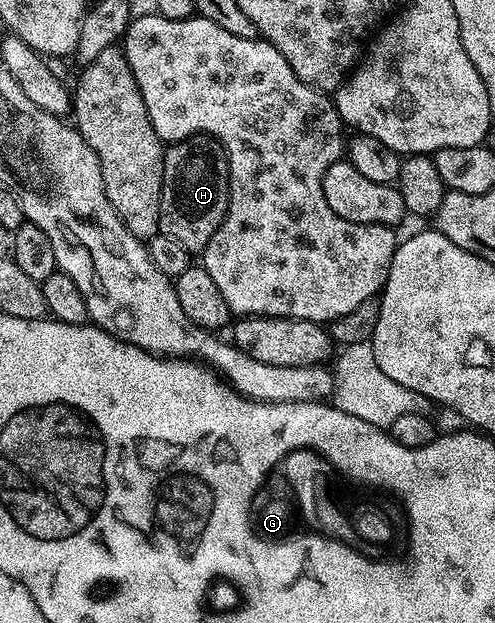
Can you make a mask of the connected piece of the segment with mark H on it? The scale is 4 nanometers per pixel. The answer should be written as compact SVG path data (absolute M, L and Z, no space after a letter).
M209 134L175 139L165 153L158 231L176 238L191 254L201 253L221 226L230 205L230 157L221 140Z

